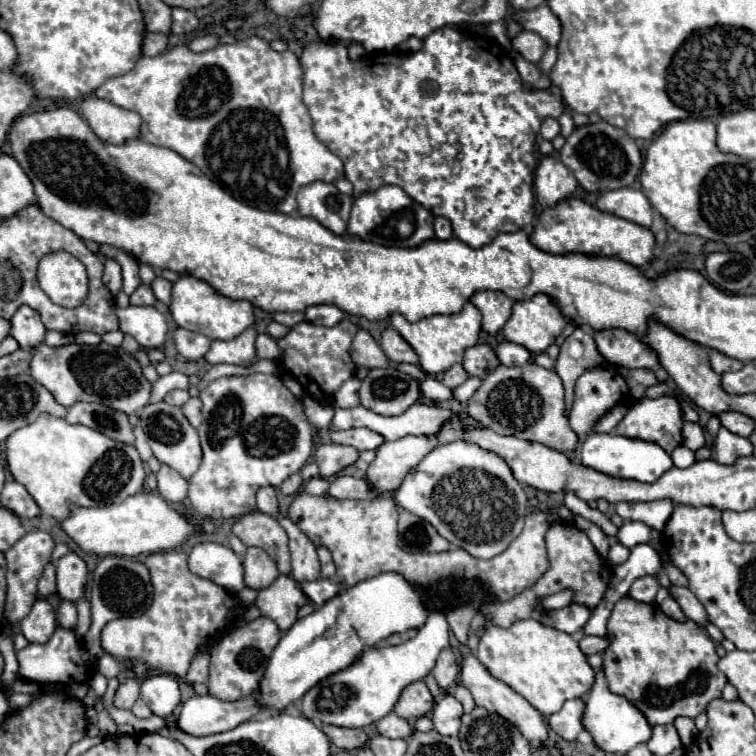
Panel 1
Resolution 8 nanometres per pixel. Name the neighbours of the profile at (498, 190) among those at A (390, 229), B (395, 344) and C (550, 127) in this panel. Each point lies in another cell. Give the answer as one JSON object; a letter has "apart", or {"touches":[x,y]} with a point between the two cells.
{"A":{"touches":[404,191]},"B":"apart","C":{"touches":[542,122]}}

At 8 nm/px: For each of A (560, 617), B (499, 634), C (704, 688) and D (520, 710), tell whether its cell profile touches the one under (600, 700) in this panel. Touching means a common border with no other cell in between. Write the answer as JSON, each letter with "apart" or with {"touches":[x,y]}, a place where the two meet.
{"A":"apart","B":{"touches":[591,685]},"C":{"touches":[625,697]},"D":"apart"}

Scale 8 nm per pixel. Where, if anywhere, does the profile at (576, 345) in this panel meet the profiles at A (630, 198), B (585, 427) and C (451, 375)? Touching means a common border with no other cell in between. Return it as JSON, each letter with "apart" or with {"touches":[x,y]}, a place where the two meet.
{"A":"apart","B":{"touches":[577,379]},"C":"apart"}

